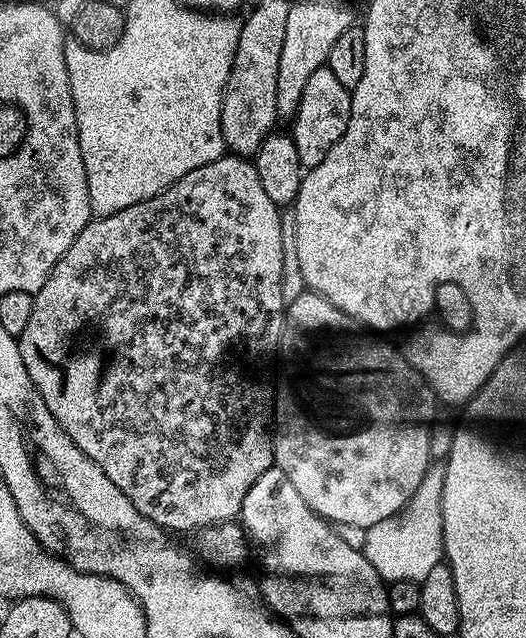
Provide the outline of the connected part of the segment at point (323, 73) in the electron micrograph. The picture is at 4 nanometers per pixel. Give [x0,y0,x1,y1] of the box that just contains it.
[290,66,352,169]

